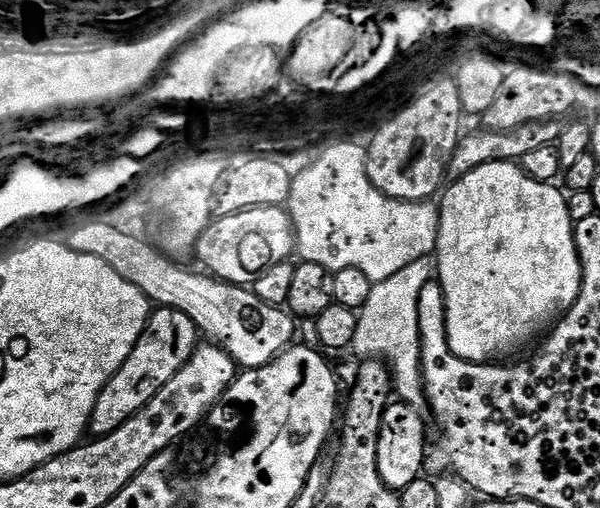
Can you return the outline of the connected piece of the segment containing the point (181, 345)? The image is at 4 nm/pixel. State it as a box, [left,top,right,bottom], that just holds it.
[88,307,199,437]

